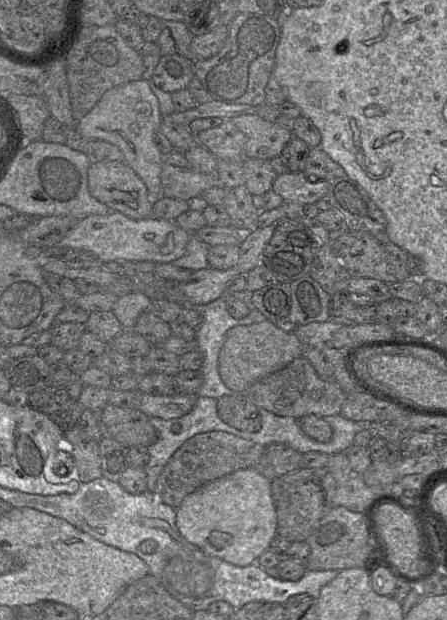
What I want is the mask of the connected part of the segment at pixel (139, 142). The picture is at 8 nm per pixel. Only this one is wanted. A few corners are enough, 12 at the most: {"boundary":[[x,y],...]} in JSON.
{"boundary":[[149,81],[106,91],[76,123],[87,140],[116,145],[162,197],[162,118]]}

